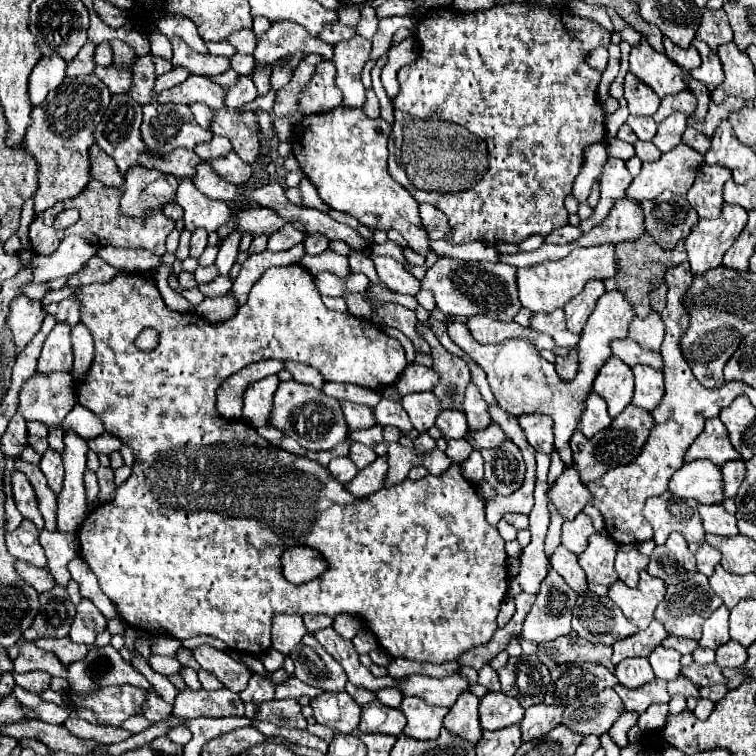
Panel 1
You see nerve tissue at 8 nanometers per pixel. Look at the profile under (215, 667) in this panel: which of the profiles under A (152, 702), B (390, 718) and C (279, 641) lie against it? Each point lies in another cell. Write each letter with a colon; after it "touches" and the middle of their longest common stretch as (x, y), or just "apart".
A: apart
B: apart
C: apart

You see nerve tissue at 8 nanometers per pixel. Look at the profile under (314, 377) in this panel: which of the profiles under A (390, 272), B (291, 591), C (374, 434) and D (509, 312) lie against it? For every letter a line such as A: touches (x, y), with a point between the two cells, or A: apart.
A: apart
B: touches (309, 366)
C: apart
D: apart

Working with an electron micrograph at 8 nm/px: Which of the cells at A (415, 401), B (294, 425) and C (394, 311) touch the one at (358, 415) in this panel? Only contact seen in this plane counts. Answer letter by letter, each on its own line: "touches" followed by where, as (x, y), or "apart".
A: apart
B: touches (344, 416)
C: apart

